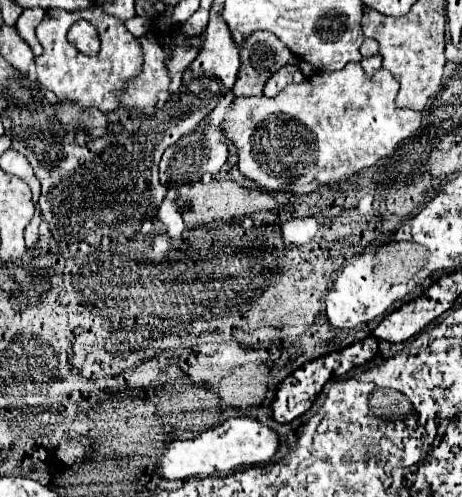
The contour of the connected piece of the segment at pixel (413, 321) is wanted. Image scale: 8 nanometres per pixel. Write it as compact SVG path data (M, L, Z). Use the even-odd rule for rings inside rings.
M418 300L406 302L400 310L386 316L372 334L380 340L388 342L406 342L410 336L420 332L430 320L434 320L434 314L424 314L424 304L416 304Z

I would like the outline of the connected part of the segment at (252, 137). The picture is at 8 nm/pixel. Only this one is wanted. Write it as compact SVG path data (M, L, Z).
M348 64L336 72L316 72L300 84L286 86L274 98L236 98L234 110L226 114L222 126L238 148L238 166L246 178L264 190L308 194L322 184L344 180L354 172L374 166L380 158L392 154L400 142L416 134L422 113L402 110L394 104L398 88L398 80L384 68L368 76L360 64Z

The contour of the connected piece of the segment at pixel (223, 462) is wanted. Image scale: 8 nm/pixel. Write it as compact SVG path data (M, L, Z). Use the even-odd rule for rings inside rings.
M230 418L216 428L204 430L194 440L174 440L164 450L156 474L166 480L184 480L190 476L222 476L238 466L272 462L278 450L278 434L252 418Z

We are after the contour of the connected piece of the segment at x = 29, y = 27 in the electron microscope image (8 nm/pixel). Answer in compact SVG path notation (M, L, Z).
M26 8L26 10L22 12L22 16L18 18L18 22L16 22L20 36L30 44L30 48L32 48L35 57L42 54L42 46L40 46L40 42L38 42L36 36L34 36L34 28L36 28L38 22L42 20L42 16L44 16L44 10L42 10L42 8Z

